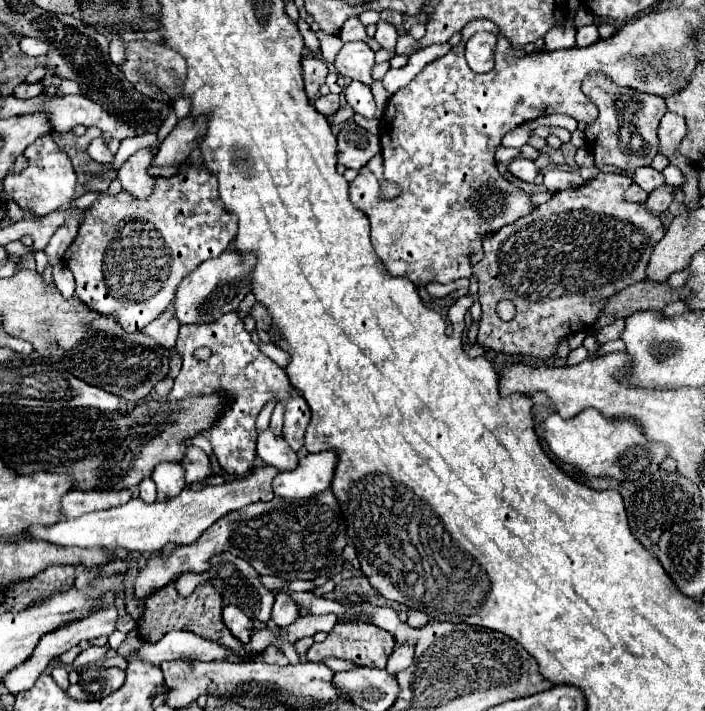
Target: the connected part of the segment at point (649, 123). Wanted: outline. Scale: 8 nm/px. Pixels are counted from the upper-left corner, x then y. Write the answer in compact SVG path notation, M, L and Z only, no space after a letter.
M590 74L582 82L582 92L598 106L600 116L586 126L586 146L594 156L594 166L618 166L620 170L636 170L640 166L650 166L652 158L658 154L658 124L666 112L664 98L642 94L632 88L622 88L608 80L604 74Z

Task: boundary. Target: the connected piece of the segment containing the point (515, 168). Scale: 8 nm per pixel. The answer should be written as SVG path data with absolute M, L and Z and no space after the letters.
M514 158L514 160L508 164L508 170L510 170L516 178L520 178L520 180L524 180L524 182L534 182L536 176L540 174L540 170L536 168L534 160L526 160L526 158Z

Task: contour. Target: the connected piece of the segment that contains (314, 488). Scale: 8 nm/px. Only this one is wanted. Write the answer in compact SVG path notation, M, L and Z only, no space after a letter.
M332 452L308 454L296 470L280 472L272 480L272 490L280 498L310 498L324 492L334 476L336 456Z

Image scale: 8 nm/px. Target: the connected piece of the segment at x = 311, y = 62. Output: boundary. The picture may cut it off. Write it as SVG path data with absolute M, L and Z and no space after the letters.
M312 56L302 58L302 76L304 76L304 92L308 96L308 100L314 100L314 96L318 94L320 86L324 84L328 74L328 68L322 60L316 60Z

